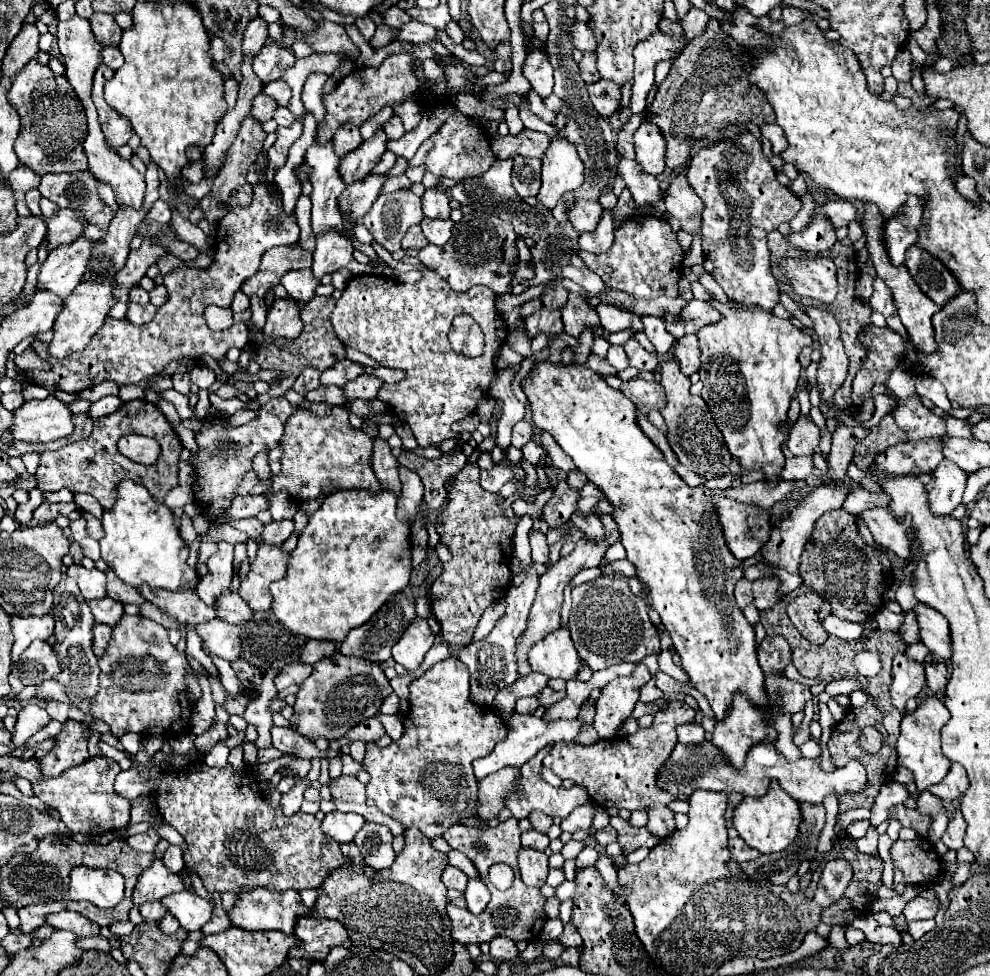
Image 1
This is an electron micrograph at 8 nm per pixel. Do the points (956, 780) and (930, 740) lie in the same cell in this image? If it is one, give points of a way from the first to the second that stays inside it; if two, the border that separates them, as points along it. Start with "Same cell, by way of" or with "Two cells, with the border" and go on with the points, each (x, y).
Two cells, with the border (928, 789), (929, 787), (932, 787), (934, 784), (939, 784), (944, 779), (944, 776), (947, 776), (948, 770), (950, 770), (951, 763)

